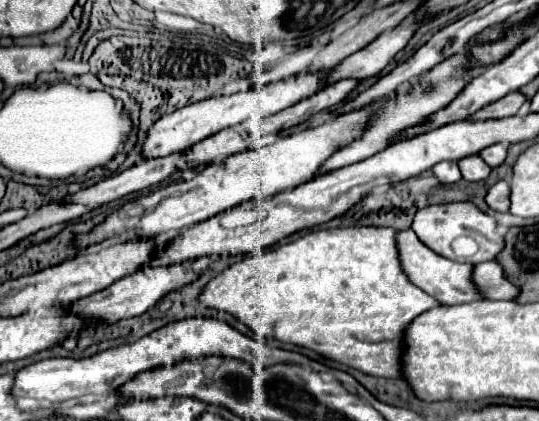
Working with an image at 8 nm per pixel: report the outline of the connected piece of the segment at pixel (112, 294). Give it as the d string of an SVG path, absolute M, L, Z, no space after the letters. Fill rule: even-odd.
M188 260L188 264L170 264L168 268L144 268L140 272L134 272L118 282L114 282L112 286L108 286L106 290L94 292L92 296L80 298L74 304L74 310L82 316L98 316L102 320L106 320L108 324L114 324L122 318L132 318L138 316L142 312L146 312L148 308L152 308L152 304L158 304L160 296L166 296L168 292L172 292L172 288L182 288L184 284L192 284L192 280L200 278L200 272L192 270L192 264L196 260Z

